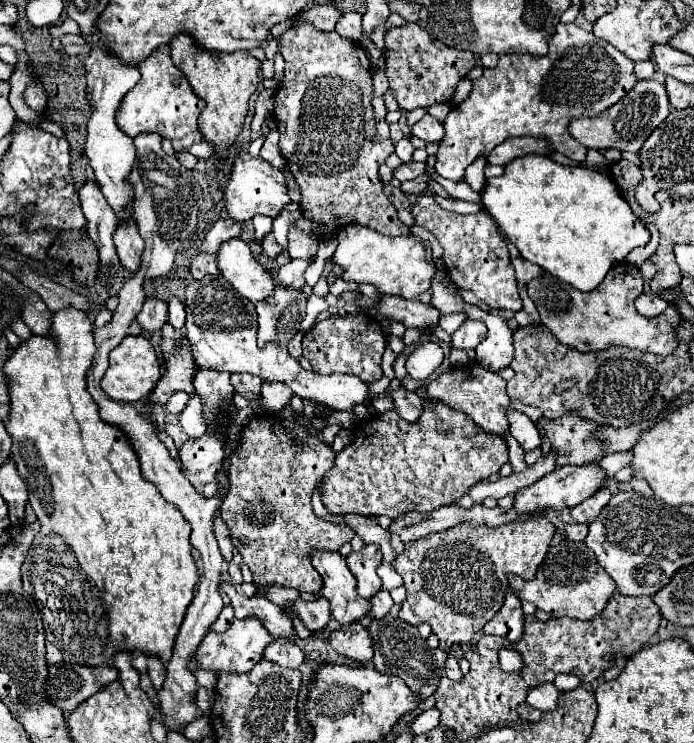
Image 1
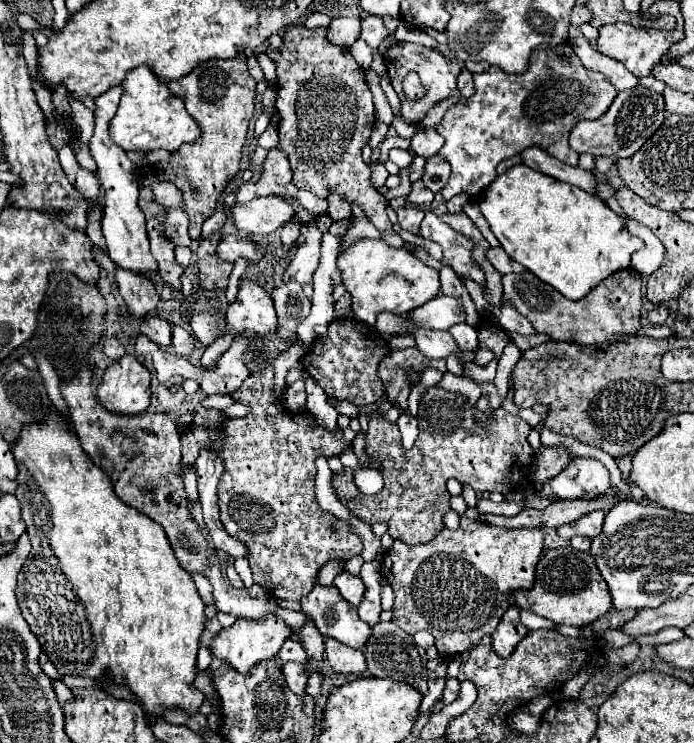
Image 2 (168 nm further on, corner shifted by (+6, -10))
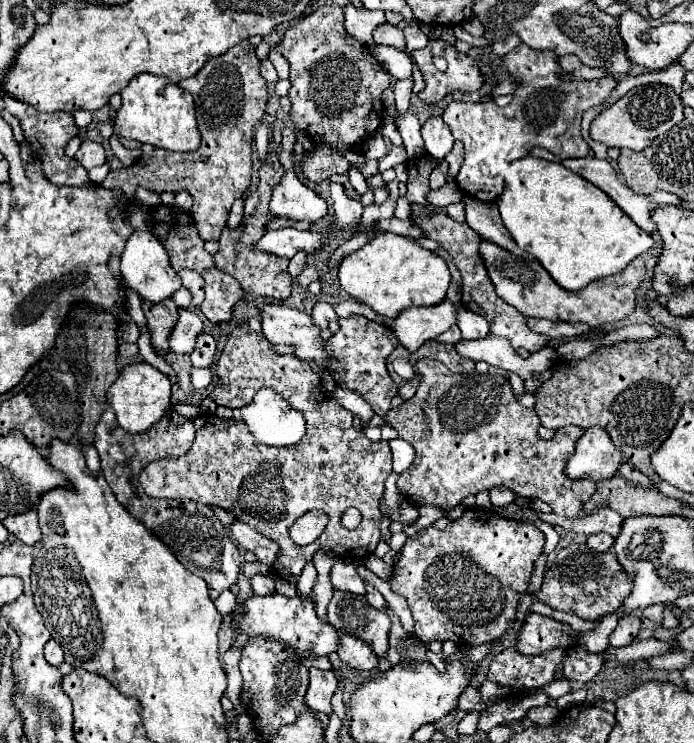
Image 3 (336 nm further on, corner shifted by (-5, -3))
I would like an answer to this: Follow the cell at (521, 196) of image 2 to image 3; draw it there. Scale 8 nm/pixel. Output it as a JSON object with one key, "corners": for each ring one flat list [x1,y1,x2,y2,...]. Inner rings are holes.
{"corners":[[526,156,510,164,510,170,506,174,506,186,498,198,498,208,502,222,514,242,522,250,534,254,538,262,548,270,548,274,562,288,572,292,586,288,592,280,618,274,634,258,654,246,654,238,642,228,636,228,636,224,632,224,632,220,628,220,628,216,624,216,624,212,620,212,620,208,616,208,616,204,612,204,612,200,600,188,594,188,594,184,576,176,566,166,542,158]]}

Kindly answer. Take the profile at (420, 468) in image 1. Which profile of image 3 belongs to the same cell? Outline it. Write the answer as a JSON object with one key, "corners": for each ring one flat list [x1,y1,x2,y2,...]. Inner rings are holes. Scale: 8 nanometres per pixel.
{"corners":[[430,358,418,360,418,362,416,362,416,372,420,374,420,386,418,386,416,394,414,394,410,400,406,400,400,408,388,410,388,414,384,416,384,422,390,424,390,426,398,432,398,436,400,436,402,440,408,440,408,442,414,446,414,450,416,450,416,460,412,462,412,466,410,466,408,470,404,470,404,472,398,476,400,494,402,494,408,502,412,502,414,506,432,504,432,506,436,506,436,508,448,512,448,510,456,508,456,506,458,506,466,496,470,496,470,494,478,494,478,492,482,492,482,490,490,490,492,486,508,486,514,494,518,494,518,496,522,496,522,498,540,498,540,500,544,500,544,502,546,502,556,514,560,514,560,516,568,516,568,518,578,518,578,516,580,516,582,504,594,494,594,490,592,490,592,480,572,480,572,478,568,478,568,476,564,474,564,466,566,466,566,462,570,460,570,456,574,454,574,444,576,444,576,440,584,434,582,428,578,428,578,426,564,426,564,428,560,428,560,430,554,434,552,440,546,442,546,440,542,440,542,438,538,436,540,418,536,416,536,412,534,412,532,408,524,408,524,406,520,406,520,404,516,402,516,398,514,398,514,394,512,394,512,386,508,384,508,378,498,376,498,374,454,374,454,372,450,372,442,362,430,360]]}

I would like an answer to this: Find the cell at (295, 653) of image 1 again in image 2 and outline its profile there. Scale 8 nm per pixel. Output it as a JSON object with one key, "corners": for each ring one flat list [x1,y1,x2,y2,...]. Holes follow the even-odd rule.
{"corners":[[285,663,283,665,283,675,285,675,285,681,289,685,289,689,293,689,295,695,303,697,305,695,305,689,307,689,307,671,303,665,299,663]]}

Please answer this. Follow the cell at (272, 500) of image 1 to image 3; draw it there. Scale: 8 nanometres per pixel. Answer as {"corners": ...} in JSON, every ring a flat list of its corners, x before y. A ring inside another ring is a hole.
{"corners":[[246,324,238,326,230,334,216,362,220,384,209,398,235,409,250,404,260,388,272,388,306,418,306,434,302,440,292,448,266,446,256,442,244,420,224,420,216,414,202,414,192,420,196,438,190,450,178,458,150,462,140,474,140,484,144,492,154,498,190,498,232,512,240,522,280,546,280,556,272,568,282,580,296,584,302,568,312,562,314,554,330,548,326,536,356,536,354,546,358,560,376,550,382,516,378,502,384,494,384,480,392,474,392,452,388,442,372,442,352,426,352,412,342,408,330,394,318,390,320,376,314,374,306,362,296,360,292,354,274,352,262,332,258,334,246,328],[272,464,276,466,274,476],[348,506,356,506,362,514,362,524,356,530,346,530,340,524,340,514],[312,508,328,512,328,526,320,540,308,546,296,546,290,540,288,528]]}

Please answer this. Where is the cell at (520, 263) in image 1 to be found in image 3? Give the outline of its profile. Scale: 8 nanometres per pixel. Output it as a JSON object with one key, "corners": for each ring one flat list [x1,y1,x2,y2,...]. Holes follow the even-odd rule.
{"corners":[[464,196,466,202,466,222,484,238,496,242,500,248,510,250,516,256,524,256,524,252,516,246,512,236,502,224,496,202,480,202,472,200,472,196]]}

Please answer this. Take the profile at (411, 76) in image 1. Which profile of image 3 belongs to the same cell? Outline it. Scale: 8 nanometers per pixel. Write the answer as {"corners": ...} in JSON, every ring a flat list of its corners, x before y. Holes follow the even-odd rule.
{"corners":[[430,40,426,48,422,48,422,50,412,50,412,60,416,62,416,66,418,66,418,70,422,72,424,82,426,82,426,88,418,94,418,98,420,98,424,104,436,104,436,102,440,102,440,100,442,100,446,94,450,94,450,92,476,92,476,90,480,90,480,86,482,86,482,82,484,82,476,60,474,60,472,56,468,56,468,54,456,52,456,48,450,46,450,44,444,42,444,40],[434,56,444,56,444,58,446,58,446,62,448,62,446,72,436,70,436,66,432,64,432,58,434,58]]}

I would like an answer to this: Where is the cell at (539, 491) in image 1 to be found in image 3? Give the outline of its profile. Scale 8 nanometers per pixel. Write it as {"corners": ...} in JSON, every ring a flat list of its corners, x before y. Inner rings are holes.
{"corners":[[588,428,576,442,576,452,566,464,566,476,572,480,606,480,616,476,622,464,620,450,612,444,610,436,602,428]]}

